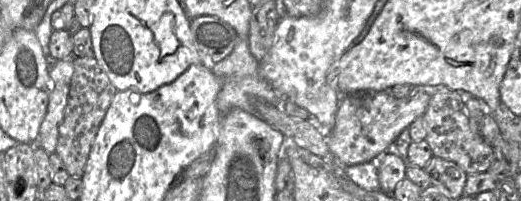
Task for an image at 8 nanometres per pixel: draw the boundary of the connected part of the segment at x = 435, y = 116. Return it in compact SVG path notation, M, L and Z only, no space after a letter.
M437 86L437 87L438 87L438 90L437 90L437 92L435 92L432 95L429 106L423 115L423 118L425 121L425 128L427 131L425 140L430 145L433 155L436 157L440 157L442 159L448 160L448 161L455 162L460 167L462 167L467 174L478 174L478 173L486 172L488 170L488 168L491 166L491 164L493 163L493 161L495 160L493 147L490 143L488 143L487 141L485 141L483 139L483 137L481 136L481 134L479 132L475 132L471 129L470 123L469 123L468 111L467 111L467 107L466 107L466 98L464 96L462 96L458 91L452 90L446 86Z

